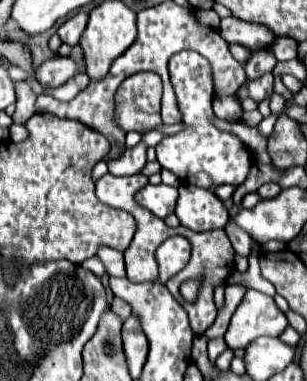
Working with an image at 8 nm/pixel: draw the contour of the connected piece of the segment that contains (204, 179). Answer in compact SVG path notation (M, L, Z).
M181 51L171 57L169 75L179 101L183 129L177 135L163 137L163 141L157 145L157 161L161 163L163 169L173 171L181 181L187 181L189 185L195 187L215 189L225 183L239 187L251 171L251 153L249 147L239 137L227 131L219 131L213 125L215 113L211 107L213 95L211 73L213 71L209 61L201 57L197 51Z

